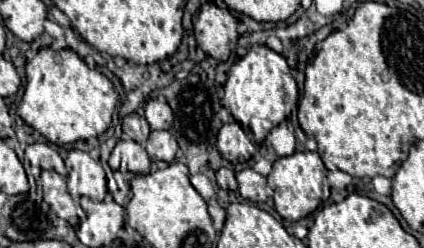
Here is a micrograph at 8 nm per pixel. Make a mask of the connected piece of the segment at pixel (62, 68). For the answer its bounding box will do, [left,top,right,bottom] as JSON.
[18,48,118,146]

